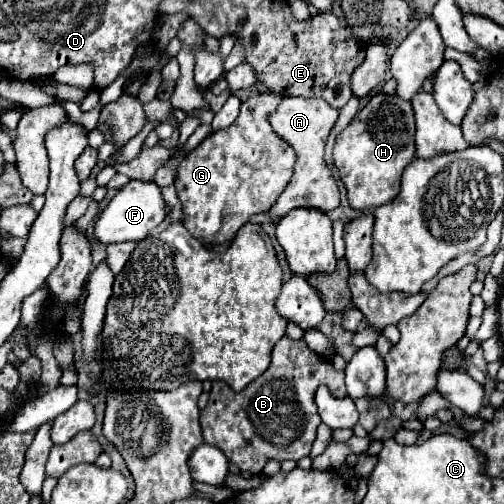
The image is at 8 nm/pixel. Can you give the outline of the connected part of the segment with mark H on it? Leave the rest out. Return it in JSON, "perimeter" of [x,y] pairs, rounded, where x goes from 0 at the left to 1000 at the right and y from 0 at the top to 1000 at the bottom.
{"perimeter":[[[766,185],[738,188],[663,288],[663,327],[687,367],[698,415],[726,419],[778,399],[794,383],[798,339],[821,312],[821,220],[813,200]]]}

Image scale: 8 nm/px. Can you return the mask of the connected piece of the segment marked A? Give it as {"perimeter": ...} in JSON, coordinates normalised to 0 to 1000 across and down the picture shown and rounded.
{"perimeter":[[[563,192],[552,208],[548,224],[536,232],[544,260],[567,276],[591,304],[591,323],[583,331],[583,351],[563,383],[552,391],[548,407],[536,415],[540,427],[563,431],[575,415],[587,411],[623,411],[635,419],[655,419],[671,411],[671,367],[663,355],[659,335],[643,319],[647,276],[671,236],[671,216],[655,212],[647,200],[635,196],[607,196],[607,192]]]}

